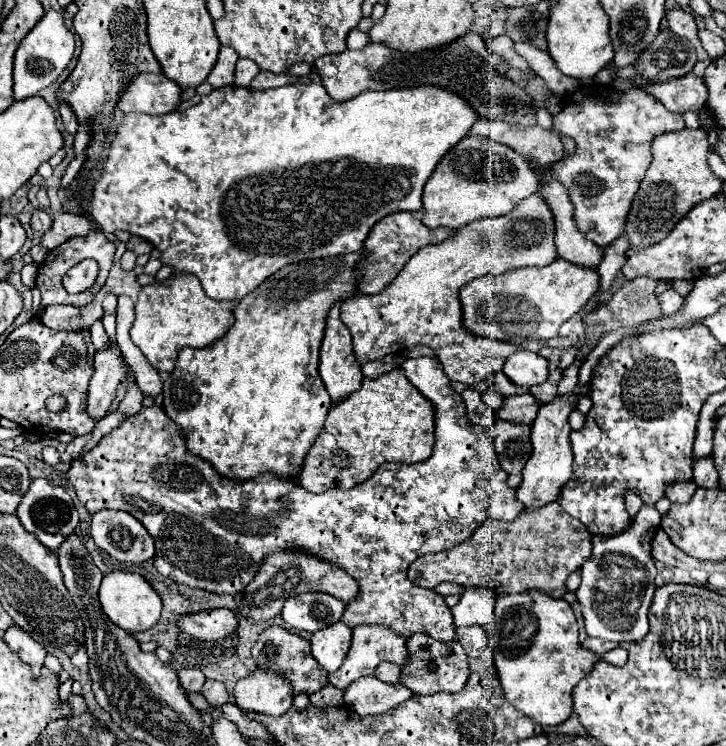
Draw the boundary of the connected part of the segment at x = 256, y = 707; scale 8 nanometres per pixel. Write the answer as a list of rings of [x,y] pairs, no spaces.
[[[251,671],[245,679],[237,681],[233,697],[239,709],[271,717],[283,715],[293,703],[287,681],[269,671]]]

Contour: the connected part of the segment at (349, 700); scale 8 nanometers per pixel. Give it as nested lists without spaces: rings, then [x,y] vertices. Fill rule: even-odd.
[[[363,677],[347,687],[344,700],[357,715],[365,717],[387,713],[389,709],[401,705],[405,699],[411,699],[411,695],[415,693],[403,685],[391,687],[377,677]]]

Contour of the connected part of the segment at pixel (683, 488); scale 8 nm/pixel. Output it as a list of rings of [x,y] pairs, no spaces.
[[[685,481],[685,483],[675,483],[675,485],[667,487],[665,495],[671,503],[689,503],[695,489],[697,489],[697,485],[693,481]]]

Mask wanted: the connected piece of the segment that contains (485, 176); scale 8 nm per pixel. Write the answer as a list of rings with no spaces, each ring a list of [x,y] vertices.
[[[467,135],[441,159],[433,177],[425,183],[423,225],[429,229],[459,229],[475,219],[501,217],[535,191],[539,191],[539,177],[527,159],[507,145]]]

